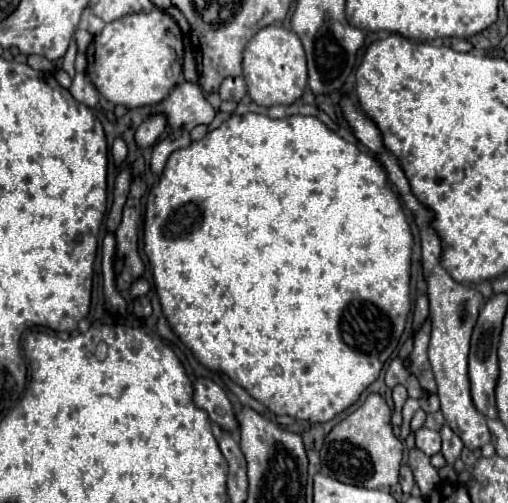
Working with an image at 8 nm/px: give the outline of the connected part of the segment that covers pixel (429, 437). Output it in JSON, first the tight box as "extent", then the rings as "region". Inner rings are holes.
{"extent":[415,428,441,456],"region":[[[419,428],[415,434],[415,444],[417,448],[421,448],[427,456],[433,456],[441,450],[441,436],[435,430],[429,428]]]}

